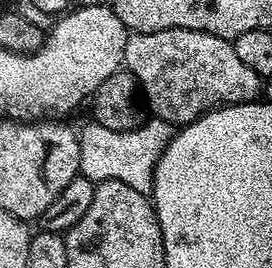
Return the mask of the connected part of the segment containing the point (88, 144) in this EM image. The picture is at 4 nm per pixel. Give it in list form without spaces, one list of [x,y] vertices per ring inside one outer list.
[[[149,118],[149,121],[138,123],[136,128],[126,132],[107,130],[94,122],[88,122],[79,128],[80,175],[88,180],[100,182],[103,180],[118,180],[127,182],[135,190],[146,194],[153,191],[153,171],[165,147],[175,135],[174,129],[166,120]]]

